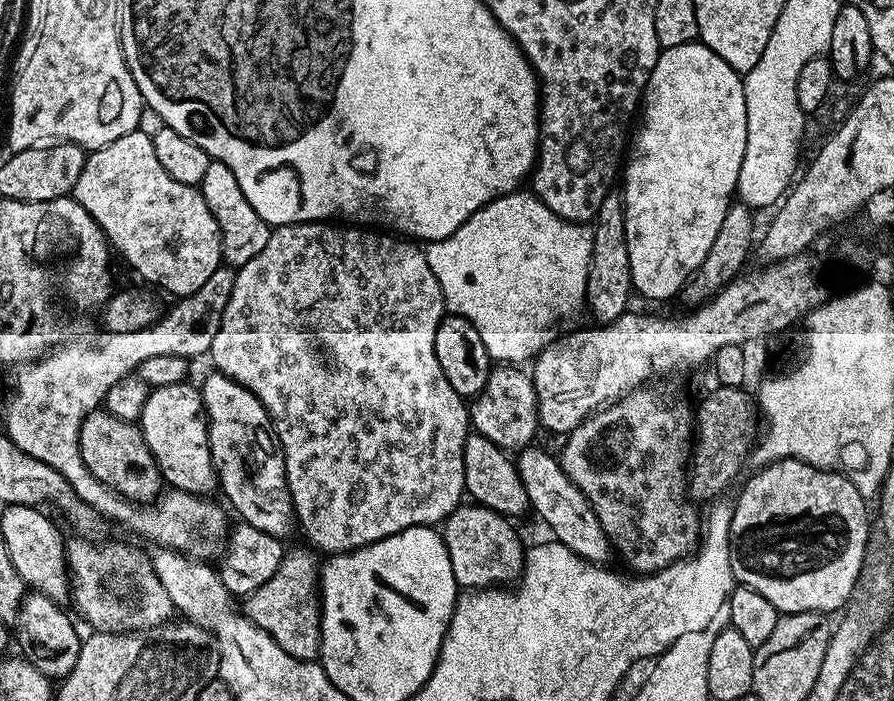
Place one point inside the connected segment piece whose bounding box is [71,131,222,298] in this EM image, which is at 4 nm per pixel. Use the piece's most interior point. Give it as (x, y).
(163, 229)

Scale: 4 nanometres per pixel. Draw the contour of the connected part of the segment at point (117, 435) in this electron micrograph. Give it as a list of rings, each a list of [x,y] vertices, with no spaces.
[[[103,410],[91,412],[80,427],[80,449],[82,462],[90,474],[128,500],[146,504],[161,495],[164,477],[160,475],[154,454],[150,454],[150,446],[146,446],[146,438],[133,421],[119,420]]]

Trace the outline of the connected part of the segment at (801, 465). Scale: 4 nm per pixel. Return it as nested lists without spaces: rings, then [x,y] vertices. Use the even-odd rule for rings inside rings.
[[[775,460],[772,464],[763,465],[749,478],[740,497],[734,500],[732,521],[730,522],[730,566],[732,579],[737,585],[758,590],[762,598],[767,598],[776,611],[781,614],[789,612],[822,612],[832,614],[832,611],[843,609],[852,599],[856,590],[856,582],[860,579],[860,571],[868,554],[868,537],[870,535],[870,512],[866,505],[866,497],[858,494],[854,482],[850,482],[840,472],[827,472],[821,468],[810,466],[804,460]]]

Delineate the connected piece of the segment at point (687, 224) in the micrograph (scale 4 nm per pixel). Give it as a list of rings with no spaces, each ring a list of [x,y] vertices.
[[[699,42],[665,48],[661,51],[658,62],[648,79],[648,85],[644,88],[642,111],[638,116],[638,124],[639,120],[640,133],[636,136],[636,149],[633,150],[632,157],[630,157],[630,152],[622,168],[626,254],[630,258],[633,289],[639,295],[641,292],[648,300],[668,300],[671,296],[679,297],[688,284],[688,279],[698,270],[698,266],[702,266],[706,254],[710,254],[710,246],[714,243],[718,229],[722,226],[722,218],[726,218],[726,210],[734,203],[738,170],[742,170],[742,154],[746,154],[746,98],[744,97],[744,82],[741,73],[735,72],[727,62],[718,58],[718,54],[714,54],[714,50],[710,50],[705,44]]]

